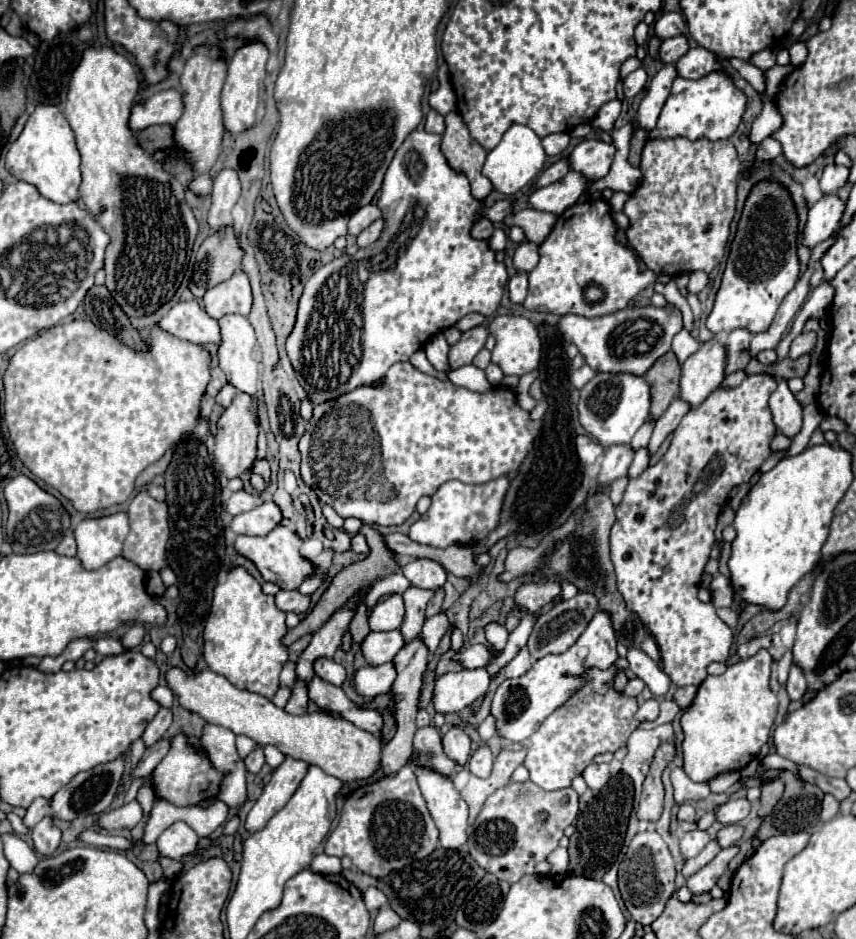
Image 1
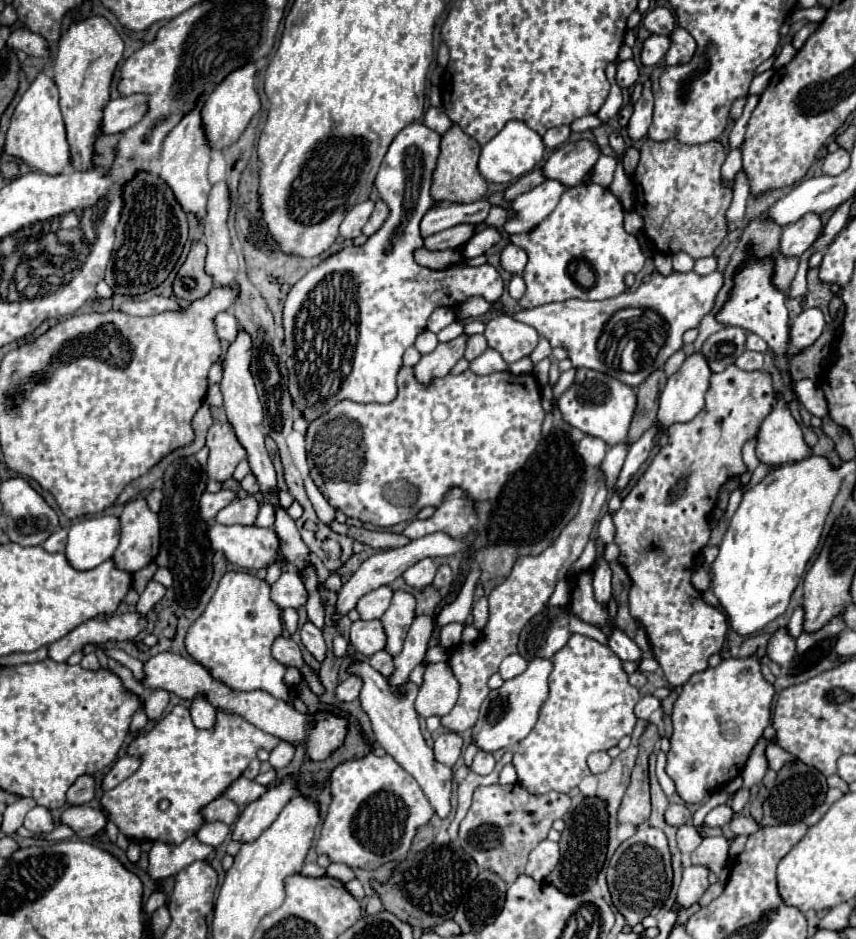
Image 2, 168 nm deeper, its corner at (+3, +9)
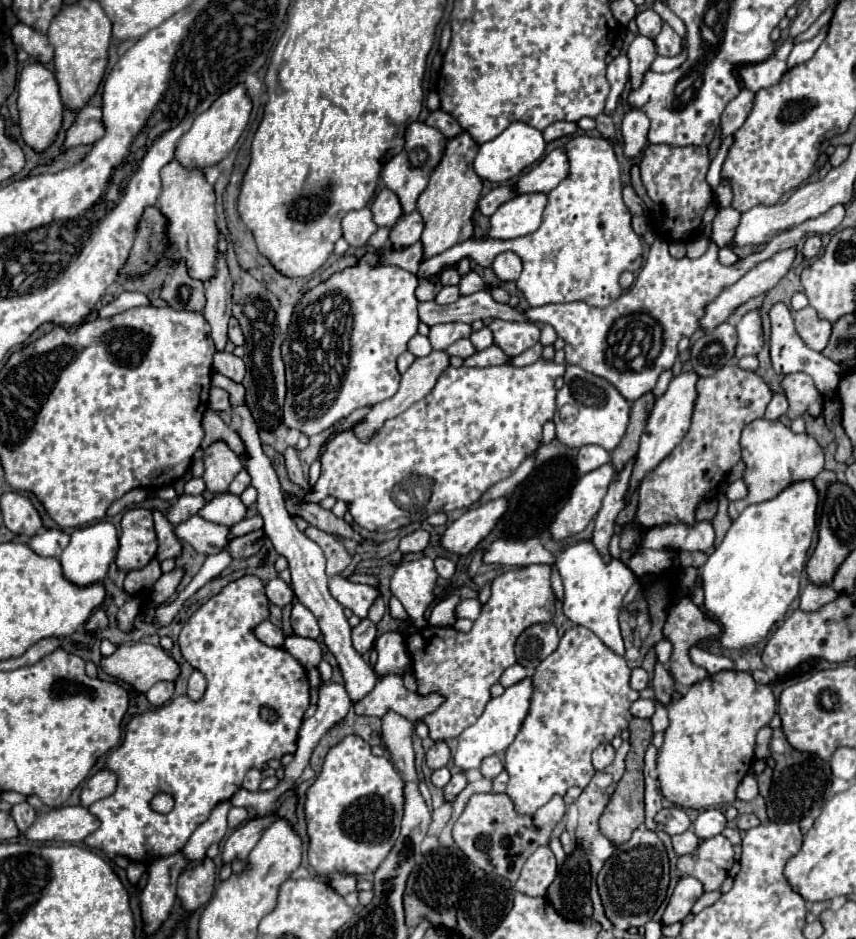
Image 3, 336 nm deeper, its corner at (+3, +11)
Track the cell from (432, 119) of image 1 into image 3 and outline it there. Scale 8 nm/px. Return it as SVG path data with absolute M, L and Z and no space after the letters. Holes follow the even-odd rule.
M444 111L430 113L430 117L426 119L426 125L436 127L446 139L454 139L454 137L458 137L462 133L462 127L448 113L444 113Z

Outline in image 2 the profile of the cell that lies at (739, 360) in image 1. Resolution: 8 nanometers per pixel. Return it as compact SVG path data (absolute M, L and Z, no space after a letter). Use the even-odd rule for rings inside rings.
M722 327L718 333L710 335L702 353L708 359L708 365L714 373L724 371L746 351L746 331L742 327Z

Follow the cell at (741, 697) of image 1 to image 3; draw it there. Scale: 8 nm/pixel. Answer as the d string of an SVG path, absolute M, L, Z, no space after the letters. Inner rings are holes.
M720 671L716 675L710 677L710 681L702 681L702 685L692 685L686 695L682 697L682 703L672 703L668 707L668 719L670 719L670 725L668 729L664 731L664 745L660 747L658 751L658 781L662 783L662 795L672 801L674 805L678 807L684 807L684 809L722 809L725 805L729 803L734 803L738 797L736 797L736 787L738 783L744 779L744 775L748 773L750 769L750 763L754 759L754 739L756 739L756 733L758 729L762 729L764 725L770 723L772 715L776 713L776 697L770 689L770 685L758 685L750 673L742 673L742 671Z

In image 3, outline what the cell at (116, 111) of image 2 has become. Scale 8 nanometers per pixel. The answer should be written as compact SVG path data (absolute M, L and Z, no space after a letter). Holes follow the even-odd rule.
M82 107L72 123L72 127L66 131L64 147L76 147L76 145L90 145L98 137L102 137L102 109L100 107Z

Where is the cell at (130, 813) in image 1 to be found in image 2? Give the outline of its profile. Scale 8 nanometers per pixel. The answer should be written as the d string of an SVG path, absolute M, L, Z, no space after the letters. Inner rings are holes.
M88 805L68 807L62 813L62 823L70 825L78 837L92 837L106 827L106 815L102 809L92 809Z

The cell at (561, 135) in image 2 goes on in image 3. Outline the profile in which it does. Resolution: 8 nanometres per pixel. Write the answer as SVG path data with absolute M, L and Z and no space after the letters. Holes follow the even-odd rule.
M556 121L550 127L546 127L544 131L544 141L554 141L566 135L572 135L578 131L578 123L570 123L570 121Z

